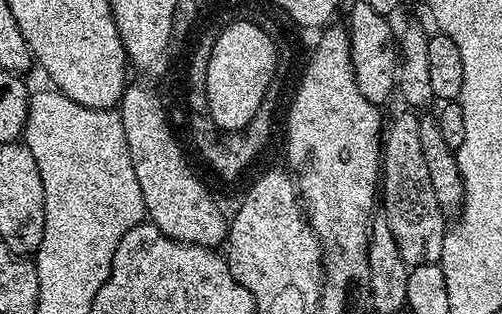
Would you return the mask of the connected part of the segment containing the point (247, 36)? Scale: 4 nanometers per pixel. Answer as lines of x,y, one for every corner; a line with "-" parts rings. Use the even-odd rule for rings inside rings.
250,20
233,21
216,38
208,59
206,89
210,121
226,132
241,132
267,103
270,83
278,68
279,45

